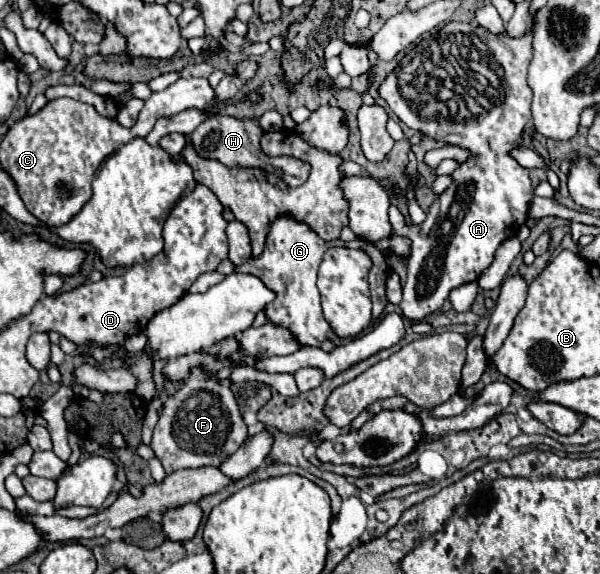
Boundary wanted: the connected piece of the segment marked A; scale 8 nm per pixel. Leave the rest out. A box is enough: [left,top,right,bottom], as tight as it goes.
[380,22,534,322]

